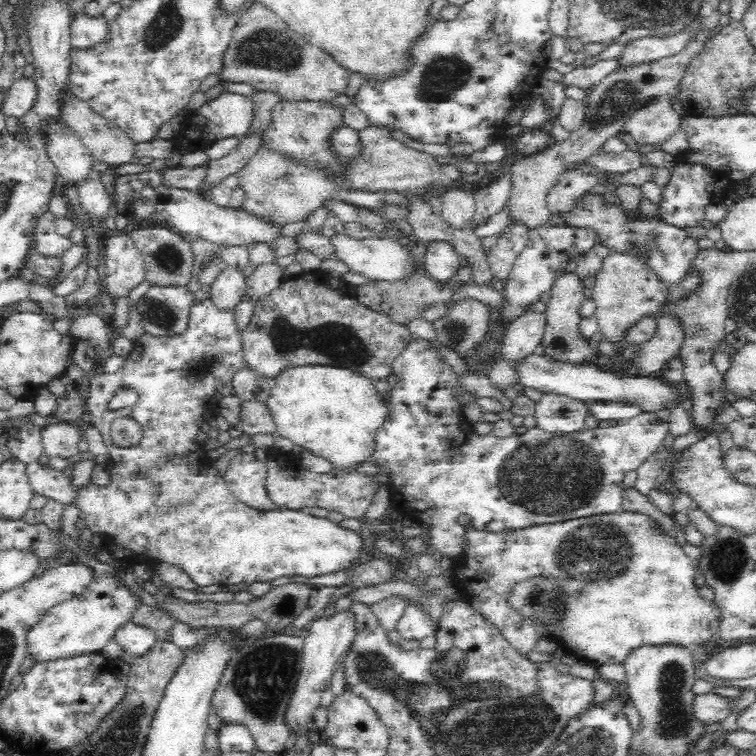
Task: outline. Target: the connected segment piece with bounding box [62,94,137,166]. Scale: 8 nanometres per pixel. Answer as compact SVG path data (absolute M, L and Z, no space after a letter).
M72 94L62 104L62 119L75 136L80 138L82 145L92 154L95 161L114 164L114 166L137 161L135 158L136 142L128 138L116 124L93 112L86 102L76 99Z

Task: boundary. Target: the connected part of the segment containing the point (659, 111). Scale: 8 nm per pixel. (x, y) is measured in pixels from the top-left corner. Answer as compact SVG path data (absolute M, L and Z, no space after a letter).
M658 96L626 120L624 132L630 134L638 145L661 146L681 128L682 119L674 112L669 98Z

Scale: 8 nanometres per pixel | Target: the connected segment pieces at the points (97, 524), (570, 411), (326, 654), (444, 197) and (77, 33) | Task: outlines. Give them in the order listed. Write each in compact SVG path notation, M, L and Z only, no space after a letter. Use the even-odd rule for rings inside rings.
M206 296L203 301L196 300L191 306L189 321L186 330L182 334L177 334L171 337L151 337L150 335L144 333L139 336L133 343L132 352L130 355L125 357L125 362L122 368L116 372L99 372L92 376L88 382L86 382L85 387L85 402L86 408L90 414L92 414L92 424L98 428L104 444L107 446L109 461L107 462L108 474L111 477L110 482L107 485L95 485L94 483L87 484L84 488L80 490L74 489L66 475L62 471L52 469L50 467L43 466L42 464L36 462L30 462L26 464L26 476L28 477L30 486L34 491L34 494L40 495L42 498L54 499L60 504L70 504L72 500L77 502L77 507L79 508L80 517L85 520L87 527L95 534L105 535L108 538L112 538L112 543L114 545L119 545L120 547L125 547L131 556L131 561L129 564L134 566L136 564L153 564L159 565L161 563L168 563L169 565L179 566L180 569L186 573L190 579L198 587L211 586L211 585L240 585L251 583L268 583L276 578L282 576L302 576L302 577L318 577L327 574L332 574L332 572L339 572L340 570L353 568L359 563L363 562L368 555L364 553L364 541L360 537L360 534L350 528L342 528L338 523L332 522L327 517L316 517L312 514L305 513L304 511L297 510L282 510L274 509L266 512L257 511L256 509L250 508L241 502L236 500L236 497L228 489L226 481L224 481L223 476L219 475L215 467L207 459L205 454L206 450L203 445L196 441L195 437L200 431L200 425L205 421L205 412L212 410L210 406L210 401L214 401L214 406L218 404L218 400L224 398L226 395L232 395L232 379L234 375L244 368L244 358L243 358L243 346L241 341L241 332L236 329L236 323L234 323L234 311L224 311L218 309L216 305L212 305L212 301ZM120 388L134 388L138 392L138 399L132 406L126 406L126 408L120 408L118 410L110 410L108 408L110 398L114 396L114 393ZM115 419L134 419L143 430L142 438L140 439L140 444L130 448L122 448L116 446L111 439L111 424Z
M543 394L535 403L536 428L547 435L565 435L584 430L587 403L560 394Z
M342 610L333 616L321 614L317 619L309 622L307 635L303 637L303 667L298 677L296 690L290 700L285 719L291 728L292 734L302 727L313 726L314 712L321 702L321 685L332 675L336 660L346 653L357 634L357 625L354 614Z
M457 188L440 193L440 199L441 218L454 228L466 229L475 216L474 193Z
M81 11L72 18L70 28L71 47L86 50L96 46L106 38L110 27L111 23L104 16L88 18Z

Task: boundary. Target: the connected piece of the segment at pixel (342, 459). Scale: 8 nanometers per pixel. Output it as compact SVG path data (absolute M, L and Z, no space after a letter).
M306 365L285 368L274 383L266 403L280 436L292 440L312 455L326 459L332 463L332 468L340 471L356 471L356 464L372 460L376 431L385 423L389 409L389 395L378 391L373 380L348 368Z

